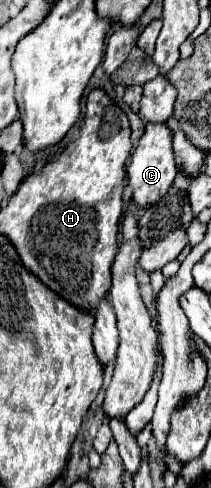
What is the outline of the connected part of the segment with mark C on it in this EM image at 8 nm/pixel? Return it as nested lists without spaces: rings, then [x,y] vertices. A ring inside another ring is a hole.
[[[148,123],[126,169],[126,179],[132,189],[132,199],[136,201],[138,207],[150,207],[158,203],[172,187],[176,175],[178,167],[174,163],[174,153],[172,153],[172,131],[164,123]]]

